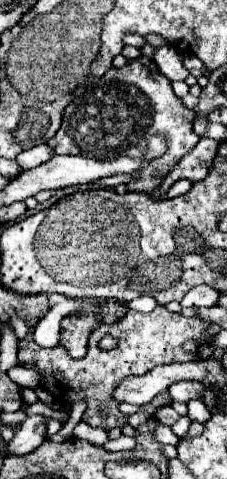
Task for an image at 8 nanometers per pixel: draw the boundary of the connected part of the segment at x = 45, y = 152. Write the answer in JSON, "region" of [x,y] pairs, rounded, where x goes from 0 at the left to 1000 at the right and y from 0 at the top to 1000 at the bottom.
{"region":[[[172,303],[172,307],[137,307],[128,315],[84,319],[75,332],[84,332],[84,340],[93,340],[101,353],[145,353],[145,349],[163,349],[163,344],[216,336],[233,324],[242,324],[242,319],[225,319],[198,303]]]}

